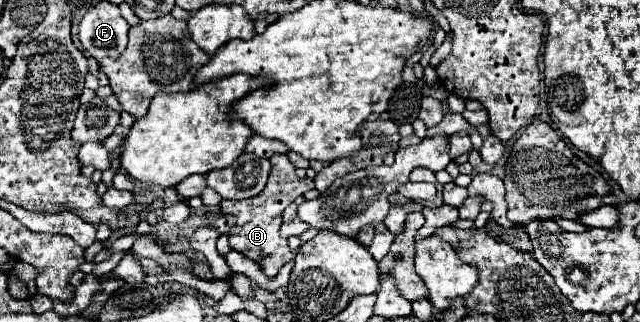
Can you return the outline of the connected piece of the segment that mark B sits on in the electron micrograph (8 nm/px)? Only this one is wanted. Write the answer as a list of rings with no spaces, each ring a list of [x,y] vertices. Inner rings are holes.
[[[273,155],[273,157],[269,157],[269,161],[271,161],[271,177],[269,177],[267,187],[263,189],[263,193],[259,193],[257,197],[251,197],[247,203],[223,201],[219,205],[219,211],[223,215],[235,215],[237,217],[235,225],[229,229],[229,245],[231,245],[231,249],[235,249],[235,251],[243,253],[247,259],[255,261],[269,279],[275,279],[279,269],[287,261],[295,259],[295,253],[287,245],[287,239],[279,235],[279,227],[283,223],[283,211],[299,195],[305,195],[307,191],[315,189],[315,183],[309,177],[299,179],[295,175],[295,167],[287,159],[287,155]]]

